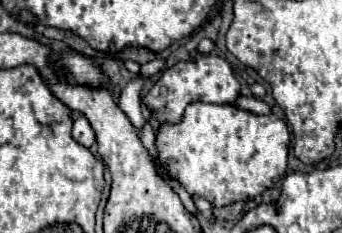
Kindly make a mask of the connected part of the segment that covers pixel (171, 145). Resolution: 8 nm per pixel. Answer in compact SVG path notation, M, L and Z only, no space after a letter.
M189 103L183 119L179 123L161 123L155 137L159 173L163 179L171 177L181 183L181 187L191 197L203 197L213 207L227 207L235 201L247 201L261 195L265 189L273 187L287 171L287 155L289 155L289 129L287 125L269 115L255 115L251 111L243 111L235 105L209 105L209 103Z

